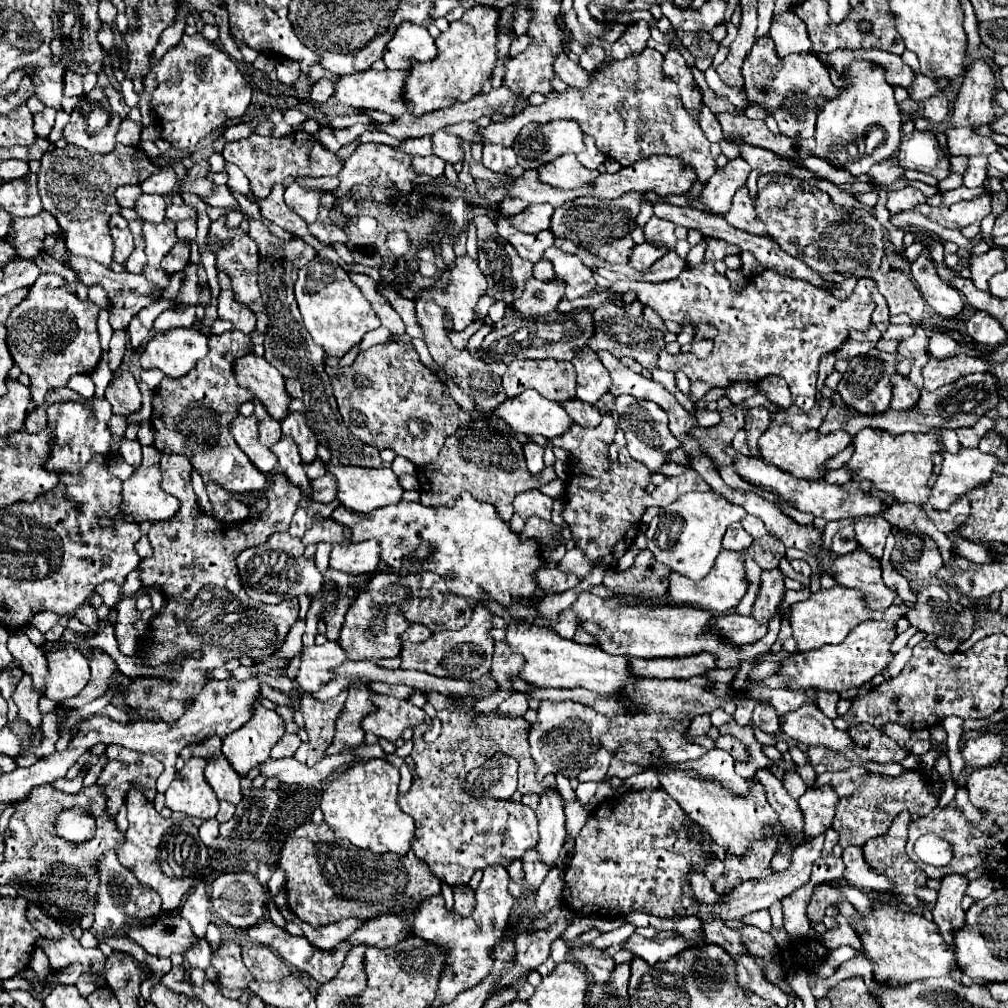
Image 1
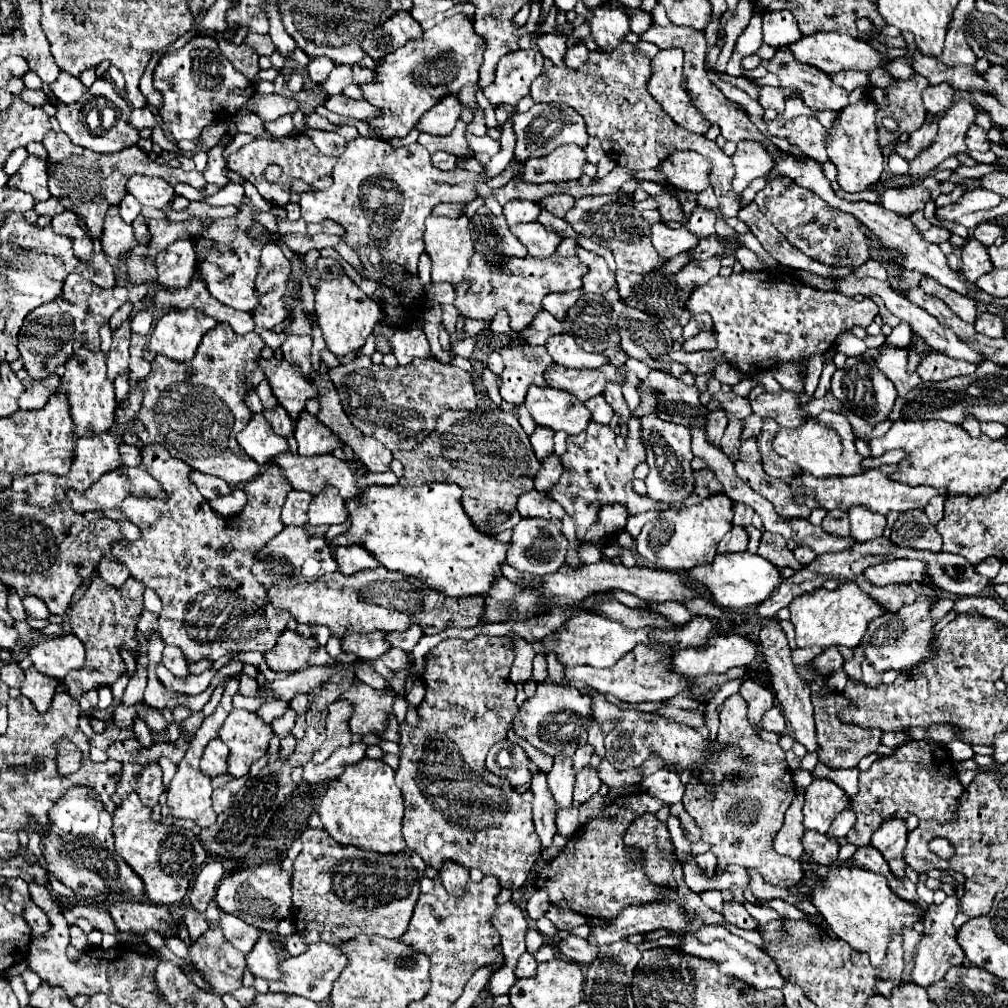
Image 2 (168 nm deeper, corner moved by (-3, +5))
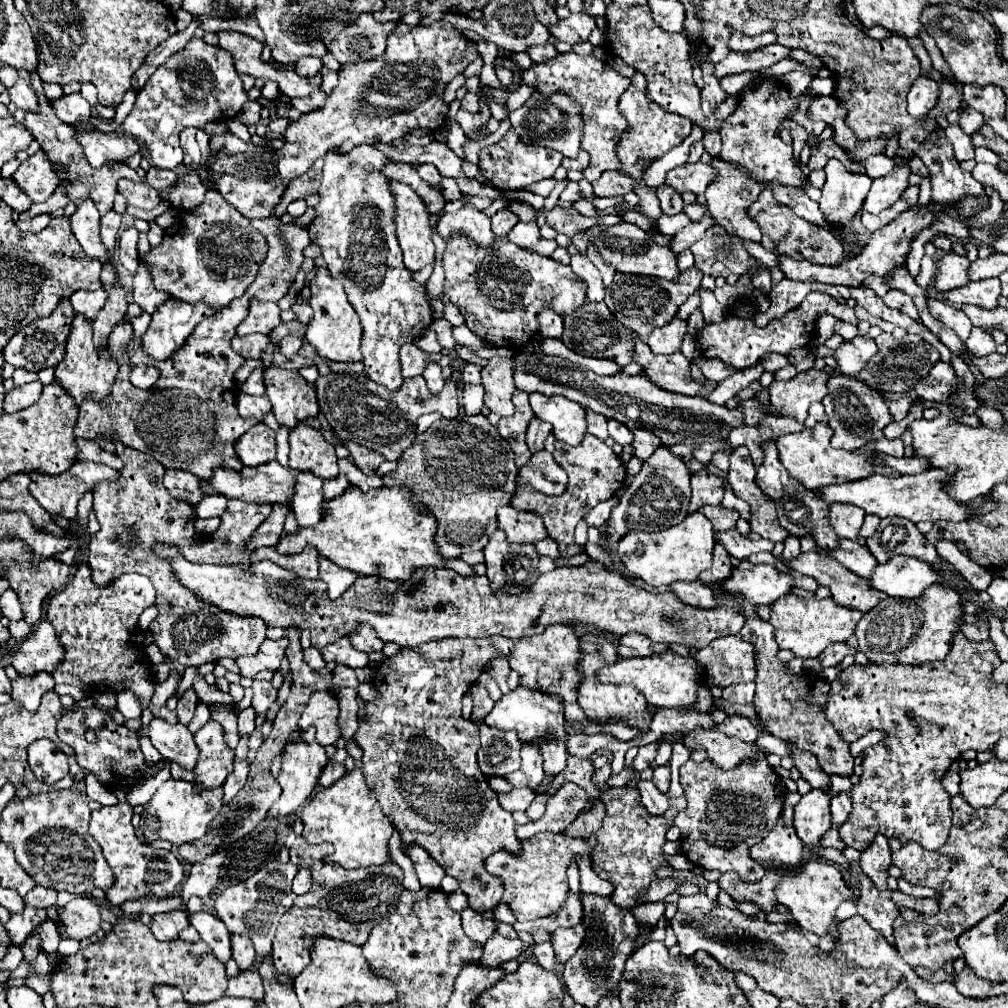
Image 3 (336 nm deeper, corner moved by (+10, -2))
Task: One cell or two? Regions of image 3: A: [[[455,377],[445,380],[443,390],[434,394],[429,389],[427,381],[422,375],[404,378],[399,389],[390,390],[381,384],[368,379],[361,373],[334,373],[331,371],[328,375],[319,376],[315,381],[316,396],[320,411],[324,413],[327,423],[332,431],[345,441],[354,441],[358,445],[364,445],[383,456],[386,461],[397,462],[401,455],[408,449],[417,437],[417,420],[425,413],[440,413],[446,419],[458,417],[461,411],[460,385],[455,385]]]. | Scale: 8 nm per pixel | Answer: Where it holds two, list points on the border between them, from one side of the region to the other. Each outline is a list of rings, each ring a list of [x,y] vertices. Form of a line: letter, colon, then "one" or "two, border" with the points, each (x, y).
A: one

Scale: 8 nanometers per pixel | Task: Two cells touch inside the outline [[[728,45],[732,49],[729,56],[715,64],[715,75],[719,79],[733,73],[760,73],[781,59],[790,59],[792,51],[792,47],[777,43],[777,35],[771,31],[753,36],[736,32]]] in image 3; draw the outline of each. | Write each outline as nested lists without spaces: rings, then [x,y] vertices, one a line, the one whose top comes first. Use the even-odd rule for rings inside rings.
[[[771,31],[753,36],[736,32],[731,36],[728,45],[733,51],[753,52],[756,49],[761,49],[775,43],[777,43],[777,35]]]
[[[775,43],[753,52],[733,51],[723,61],[715,64],[715,75],[719,79],[726,75],[757,72],[772,67],[781,59],[790,59],[792,47]]]

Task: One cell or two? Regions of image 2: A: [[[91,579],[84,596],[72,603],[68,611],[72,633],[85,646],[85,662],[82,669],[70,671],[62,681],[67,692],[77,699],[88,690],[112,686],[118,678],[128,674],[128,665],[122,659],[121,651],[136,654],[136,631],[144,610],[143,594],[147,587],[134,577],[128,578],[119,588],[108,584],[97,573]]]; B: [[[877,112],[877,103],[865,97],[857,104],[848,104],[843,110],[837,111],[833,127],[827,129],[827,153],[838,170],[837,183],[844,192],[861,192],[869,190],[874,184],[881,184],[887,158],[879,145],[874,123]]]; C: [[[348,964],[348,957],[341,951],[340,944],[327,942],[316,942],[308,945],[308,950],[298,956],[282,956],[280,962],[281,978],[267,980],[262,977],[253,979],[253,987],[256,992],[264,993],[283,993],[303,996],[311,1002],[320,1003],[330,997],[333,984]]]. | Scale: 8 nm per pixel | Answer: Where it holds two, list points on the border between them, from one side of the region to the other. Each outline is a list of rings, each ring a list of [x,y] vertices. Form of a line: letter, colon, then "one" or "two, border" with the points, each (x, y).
A: one
B: one
C: one

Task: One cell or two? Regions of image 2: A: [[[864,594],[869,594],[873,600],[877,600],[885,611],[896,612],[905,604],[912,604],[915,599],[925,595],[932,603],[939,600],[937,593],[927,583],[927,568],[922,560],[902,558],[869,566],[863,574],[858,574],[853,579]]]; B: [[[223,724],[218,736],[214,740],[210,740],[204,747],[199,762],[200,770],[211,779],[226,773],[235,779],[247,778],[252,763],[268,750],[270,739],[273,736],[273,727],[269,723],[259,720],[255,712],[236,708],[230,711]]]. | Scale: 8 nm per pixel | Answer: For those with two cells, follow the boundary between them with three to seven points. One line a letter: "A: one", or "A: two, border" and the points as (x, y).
A: two, border (864, 573), (863, 576), (867, 580), (880, 586), (905, 584), (913, 581), (924, 583)
B: two, border (216, 737), (228, 750), (226, 758), (227, 772)

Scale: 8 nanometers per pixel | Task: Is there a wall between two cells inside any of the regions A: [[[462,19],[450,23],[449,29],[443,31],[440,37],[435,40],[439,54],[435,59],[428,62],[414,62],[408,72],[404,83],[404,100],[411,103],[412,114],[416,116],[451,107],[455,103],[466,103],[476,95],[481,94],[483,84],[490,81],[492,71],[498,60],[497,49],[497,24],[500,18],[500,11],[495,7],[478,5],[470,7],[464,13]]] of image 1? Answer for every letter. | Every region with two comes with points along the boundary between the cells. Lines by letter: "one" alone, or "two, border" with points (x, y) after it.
A: one

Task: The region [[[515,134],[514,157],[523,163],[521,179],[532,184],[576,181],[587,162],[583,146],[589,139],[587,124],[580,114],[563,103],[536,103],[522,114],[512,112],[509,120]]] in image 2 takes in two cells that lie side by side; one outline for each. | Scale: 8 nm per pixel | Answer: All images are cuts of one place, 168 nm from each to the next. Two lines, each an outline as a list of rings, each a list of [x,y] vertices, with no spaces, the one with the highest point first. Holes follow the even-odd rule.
[[[536,103],[522,114],[512,112],[509,120],[515,134],[514,157],[524,163],[528,158],[547,156],[552,150],[565,144],[586,146],[589,139],[587,124],[580,114],[563,103]]]
[[[565,144],[555,148],[547,156],[525,160],[521,179],[532,184],[576,181],[583,176],[582,168],[586,162],[583,147]]]

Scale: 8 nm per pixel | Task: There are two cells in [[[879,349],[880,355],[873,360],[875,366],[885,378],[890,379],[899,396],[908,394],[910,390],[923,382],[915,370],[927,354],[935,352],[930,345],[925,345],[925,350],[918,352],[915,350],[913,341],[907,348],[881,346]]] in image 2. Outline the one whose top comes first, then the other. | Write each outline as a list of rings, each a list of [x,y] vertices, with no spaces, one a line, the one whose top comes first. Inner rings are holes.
[[[913,341],[910,342],[907,347],[907,367],[906,370],[909,373],[914,373],[917,370],[919,363],[922,363],[922,360],[927,356],[927,354],[931,354],[935,352],[931,349],[930,345],[925,345],[925,350],[923,352],[918,352],[915,350],[915,343]]]
[[[881,346],[879,349],[880,355],[873,360],[875,366],[884,374],[885,378],[890,379],[899,396],[908,394],[910,390],[923,382],[916,371],[909,373],[906,370],[907,348]]]

